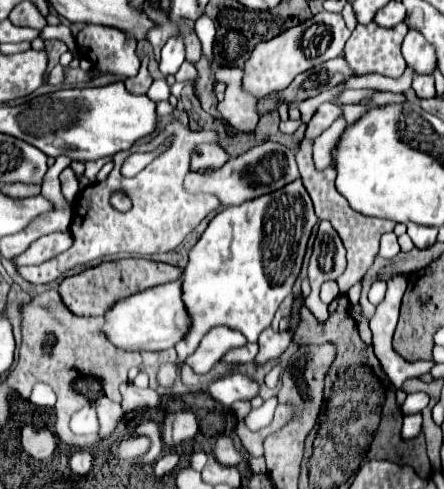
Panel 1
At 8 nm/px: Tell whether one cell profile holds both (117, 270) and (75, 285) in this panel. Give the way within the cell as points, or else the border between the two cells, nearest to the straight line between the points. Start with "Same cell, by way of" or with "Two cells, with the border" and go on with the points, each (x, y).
Same cell, by way of (98, 286)

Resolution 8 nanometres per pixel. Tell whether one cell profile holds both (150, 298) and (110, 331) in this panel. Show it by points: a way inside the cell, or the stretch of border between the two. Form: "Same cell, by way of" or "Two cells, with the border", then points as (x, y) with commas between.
Same cell, by way of (128, 312)

